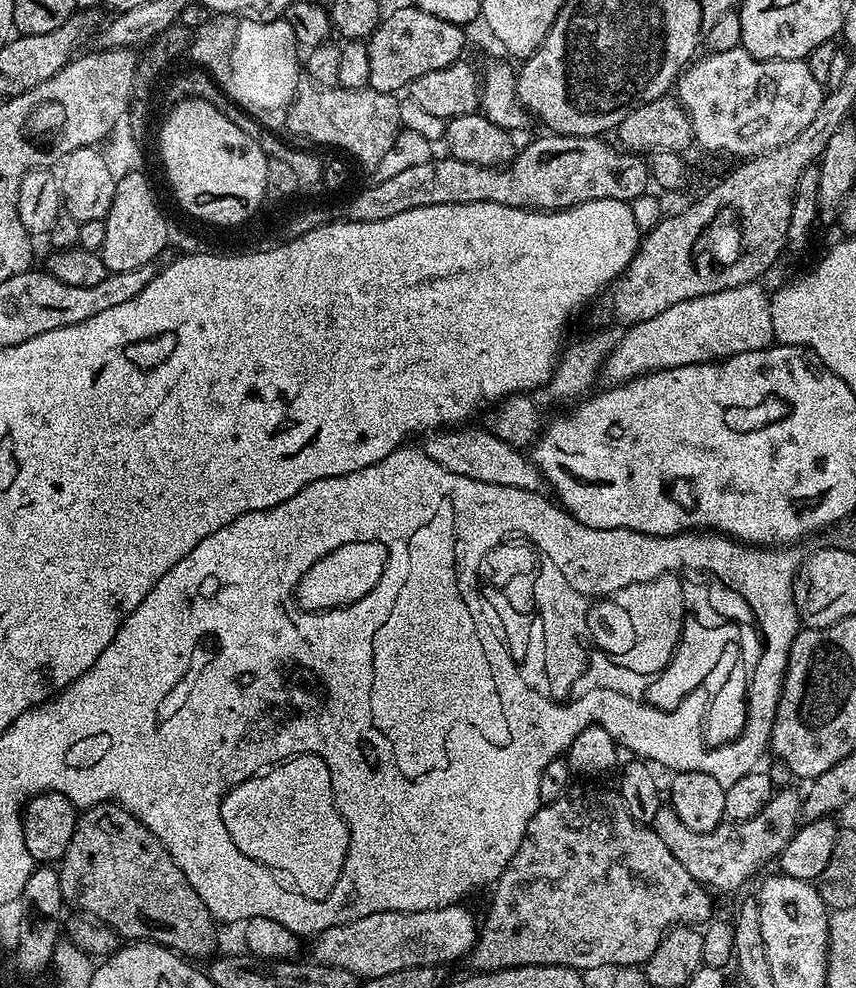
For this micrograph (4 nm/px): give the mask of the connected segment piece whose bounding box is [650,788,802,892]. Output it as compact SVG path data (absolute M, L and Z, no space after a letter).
M784 788L775 793L767 806L748 821L735 825L736 840L715 840L715 835L690 830L678 818L671 806L662 806L651 822L652 831L666 842L670 854L682 862L682 866L692 878L709 890L732 892L747 882L768 859L779 857L790 838L802 823L802 796L792 788Z

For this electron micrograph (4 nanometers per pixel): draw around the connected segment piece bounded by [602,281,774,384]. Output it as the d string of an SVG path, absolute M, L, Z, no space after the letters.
M752 281L736 288L727 288L714 294L699 296L675 303L670 310L647 319L646 322L629 325L619 344L613 349L604 363L602 374L611 383L624 383L648 371L677 368L678 366L696 364L707 358L727 359L738 353L748 353L769 347L774 340L770 314L770 297L768 290L759 281Z

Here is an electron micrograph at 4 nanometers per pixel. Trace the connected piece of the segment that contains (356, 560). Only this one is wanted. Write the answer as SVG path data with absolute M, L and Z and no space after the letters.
M359 540L346 542L338 550L330 550L302 578L296 587L296 598L301 609L309 612L324 612L328 608L343 608L358 602L378 586L386 570L388 551L382 542L377 540Z

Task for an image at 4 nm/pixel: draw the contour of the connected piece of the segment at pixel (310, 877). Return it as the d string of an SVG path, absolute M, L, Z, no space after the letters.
M293 756L292 759L251 776L246 782L230 789L222 802L222 822L226 822L226 834L230 834L236 851L246 854L249 862L255 862L277 874L285 872L293 880L291 883L294 885L295 891L301 892L306 898L325 900L330 894L330 890L334 890L334 886L342 874L342 866L346 862L346 854L348 853L348 824L342 818L342 814L336 805L336 799L332 793L332 783L330 782L330 770L326 770L326 762L322 762L320 756Z

